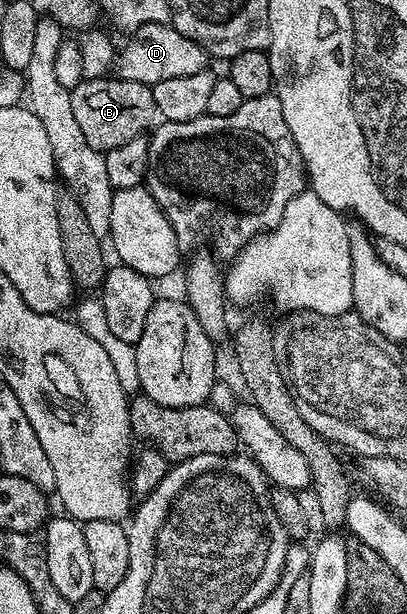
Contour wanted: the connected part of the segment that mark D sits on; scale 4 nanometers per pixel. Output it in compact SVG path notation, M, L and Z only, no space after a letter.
M142 24L128 36L127 45L118 49L113 67L120 80L152 85L165 82L165 78L181 78L181 74L197 74L208 67L209 56L203 47L170 24Z

